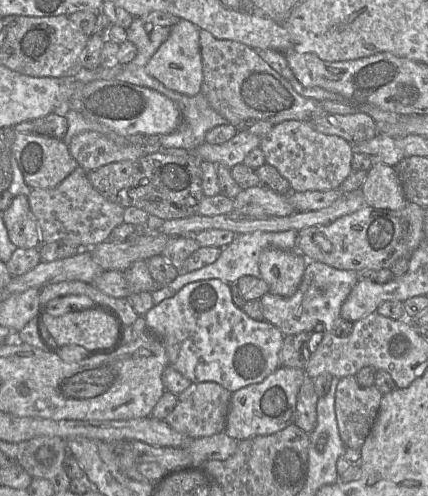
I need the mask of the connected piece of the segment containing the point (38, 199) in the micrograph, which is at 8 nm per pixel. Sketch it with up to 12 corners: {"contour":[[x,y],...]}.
{"contour":[[77,167],[28,202],[41,243],[108,241],[124,208]]}

